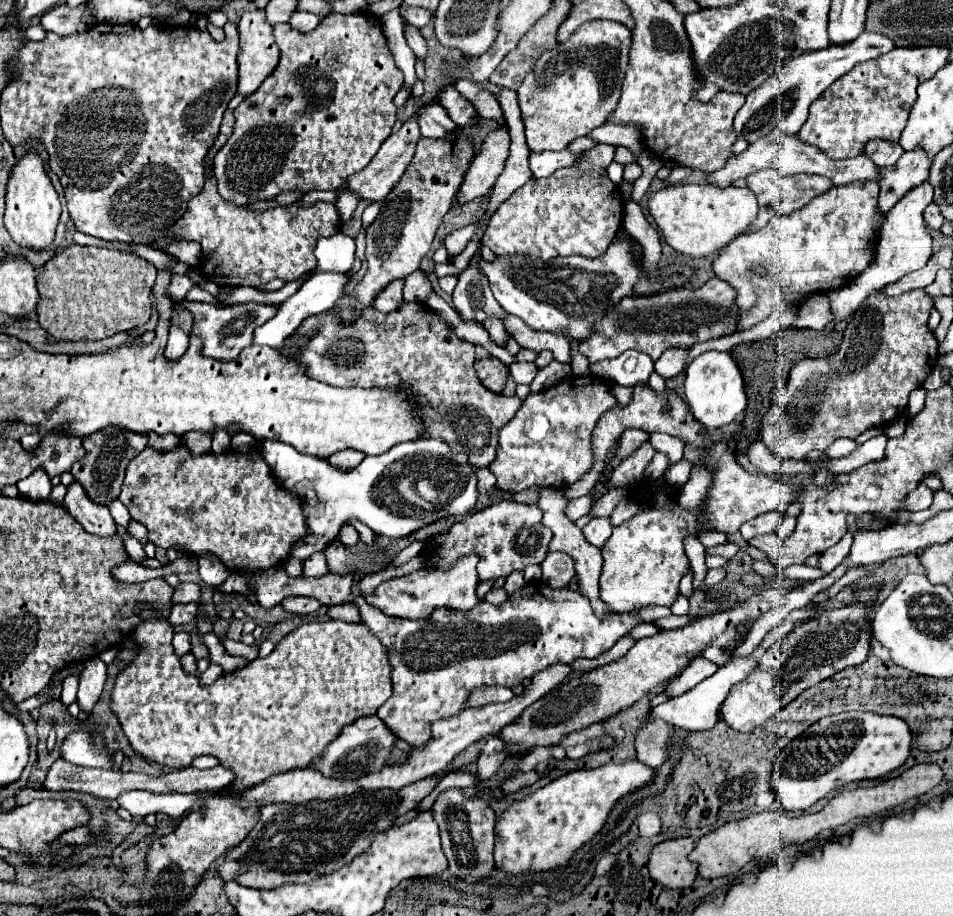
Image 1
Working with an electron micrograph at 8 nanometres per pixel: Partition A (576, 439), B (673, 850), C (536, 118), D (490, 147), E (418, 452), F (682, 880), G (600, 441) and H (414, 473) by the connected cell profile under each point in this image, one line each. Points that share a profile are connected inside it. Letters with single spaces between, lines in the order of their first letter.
A
B F
C
D
E H
G

